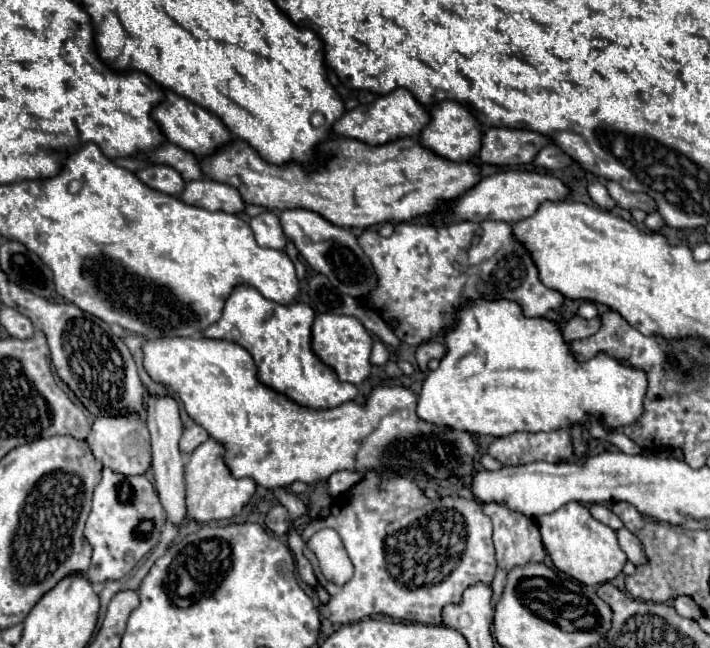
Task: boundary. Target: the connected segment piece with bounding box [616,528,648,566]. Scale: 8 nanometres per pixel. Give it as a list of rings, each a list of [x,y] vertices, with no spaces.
[[[622,528],[622,530],[618,530],[616,534],[618,534],[620,548],[626,552],[626,556],[628,556],[628,560],[630,560],[632,564],[642,566],[642,564],[648,562],[648,556],[646,556],[646,552],[642,550],[642,542],[640,542],[630,530]]]

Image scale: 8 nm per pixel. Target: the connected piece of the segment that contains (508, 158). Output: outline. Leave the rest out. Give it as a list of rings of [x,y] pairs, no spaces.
[[[486,128],[482,134],[480,160],[496,166],[530,164],[538,150],[552,144],[550,136],[518,128]]]

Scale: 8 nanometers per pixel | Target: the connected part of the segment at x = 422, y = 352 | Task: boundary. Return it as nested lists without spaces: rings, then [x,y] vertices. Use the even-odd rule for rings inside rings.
[[[430,340],[430,342],[424,342],[416,348],[416,362],[418,362],[420,370],[426,370],[428,360],[430,358],[442,358],[442,354],[444,354],[444,344]]]

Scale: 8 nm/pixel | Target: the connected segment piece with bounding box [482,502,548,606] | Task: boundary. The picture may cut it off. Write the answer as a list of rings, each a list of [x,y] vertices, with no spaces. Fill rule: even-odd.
[[[496,502],[482,504],[482,508],[484,508],[484,514],[494,524],[494,546],[496,546],[498,568],[496,568],[496,576],[494,576],[494,582],[492,582],[492,606],[496,606],[500,602],[500,598],[502,598],[504,588],[506,588],[510,570],[514,570],[516,566],[526,566],[528,562],[544,562],[544,558],[548,554],[546,554],[546,548],[542,544],[538,522],[534,518],[528,518],[522,512],[510,510],[508,506],[496,504]]]

